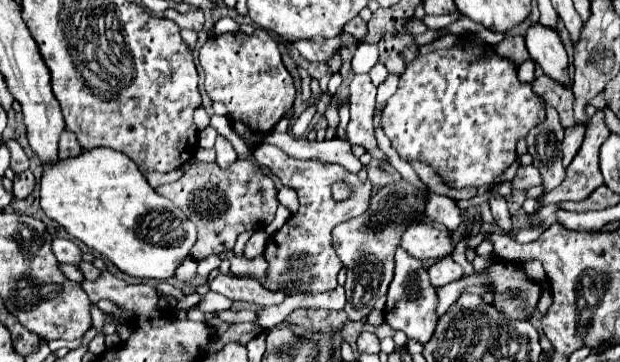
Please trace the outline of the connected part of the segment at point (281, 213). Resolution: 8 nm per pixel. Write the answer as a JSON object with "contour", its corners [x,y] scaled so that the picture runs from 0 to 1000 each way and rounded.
{"contour":[[[450,561],[444,602],[440,613],[437,613],[437,619],[427,627],[427,638],[435,652],[439,652],[444,641],[447,641],[447,635],[450,635],[456,624],[456,619],[460,619],[460,613],[463,613],[466,597],[469,594],[469,586]]]}

